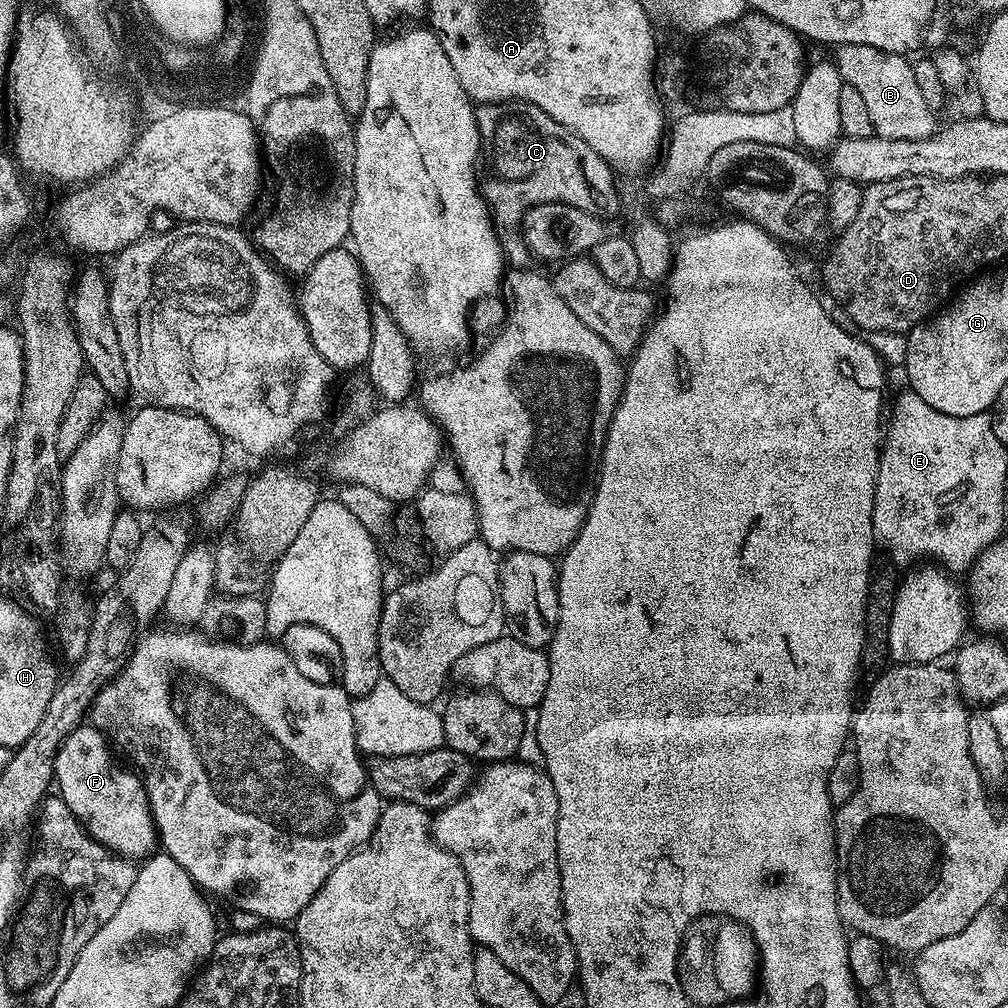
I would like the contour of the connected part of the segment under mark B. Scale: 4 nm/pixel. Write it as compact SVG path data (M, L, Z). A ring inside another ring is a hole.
M841 44L835 52L836 69L845 84L854 86L854 90L862 94L875 135L887 140L921 140L936 135L937 117L926 106L922 90L918 90L918 81L912 69L913 61L907 55L857 44Z

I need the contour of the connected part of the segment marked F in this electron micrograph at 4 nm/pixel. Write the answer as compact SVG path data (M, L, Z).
M91 723L81 724L65 738L58 750L54 784L66 806L74 810L80 825L92 837L111 852L140 862L157 851L156 823L143 779L131 767L123 768L112 757L111 751L113 749L103 733Z

